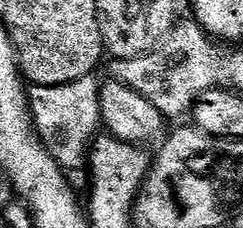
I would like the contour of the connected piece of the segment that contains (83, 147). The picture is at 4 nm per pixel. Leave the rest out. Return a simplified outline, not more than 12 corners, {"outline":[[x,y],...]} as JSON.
{"outline":[[99,77],[32,86],[40,141],[85,169],[102,130]]}

